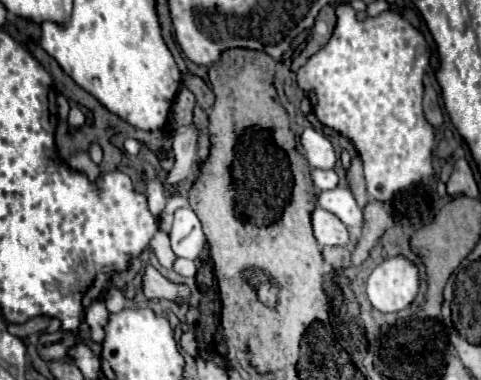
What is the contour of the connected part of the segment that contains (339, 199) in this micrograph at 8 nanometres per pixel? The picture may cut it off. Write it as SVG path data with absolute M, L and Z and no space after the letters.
M340 184L334 190L322 190L322 192L318 192L316 204L320 208L336 214L346 226L362 226L362 222L364 222L362 208L358 208L352 192L344 184Z

